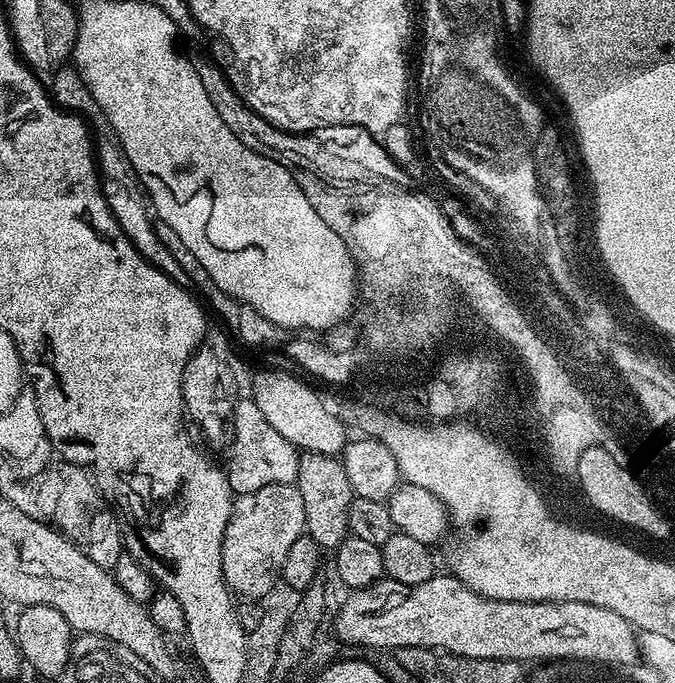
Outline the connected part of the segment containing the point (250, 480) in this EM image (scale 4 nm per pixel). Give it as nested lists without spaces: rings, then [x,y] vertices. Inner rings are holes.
[[[237,399],[230,421],[230,432],[231,428],[232,449],[228,452],[226,475],[228,485],[236,496],[262,490],[262,486],[271,484],[295,484],[300,452],[290,442],[286,442],[286,438],[282,438],[282,434],[278,434],[274,426],[270,426],[266,414],[258,410],[255,400]]]

